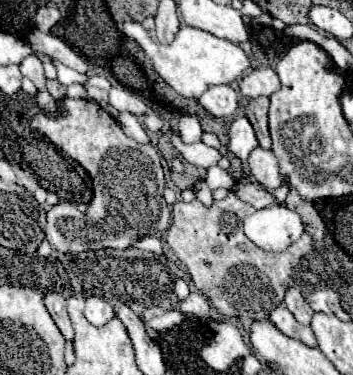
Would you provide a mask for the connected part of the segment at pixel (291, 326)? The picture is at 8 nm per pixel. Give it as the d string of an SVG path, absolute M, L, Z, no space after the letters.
M278 305L272 313L270 313L270 321L288 337L302 341L308 347L316 347L316 337L312 333L312 329L308 325L302 325L296 321L296 317L286 309L286 305Z

